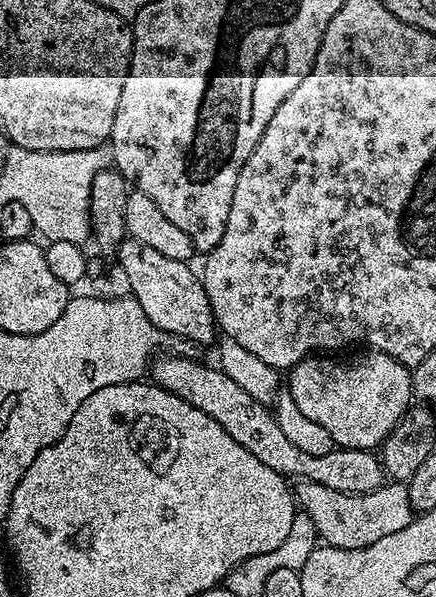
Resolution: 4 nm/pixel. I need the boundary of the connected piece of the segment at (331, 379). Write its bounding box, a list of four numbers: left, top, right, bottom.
[287,350,414,449]

